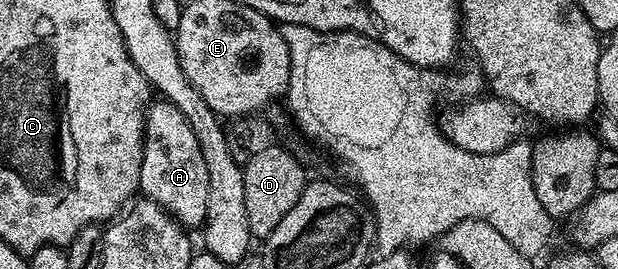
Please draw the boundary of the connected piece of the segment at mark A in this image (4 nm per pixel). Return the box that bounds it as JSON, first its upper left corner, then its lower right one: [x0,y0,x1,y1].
[139,100,209,227]

